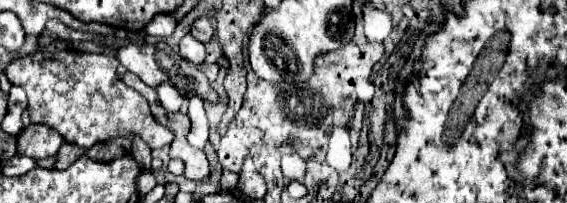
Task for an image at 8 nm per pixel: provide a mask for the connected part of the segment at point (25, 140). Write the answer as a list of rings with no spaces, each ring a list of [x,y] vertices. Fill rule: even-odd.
[[[31,124],[21,132],[17,142],[17,156],[49,158],[57,154],[63,138],[53,128],[47,128],[43,124]]]

